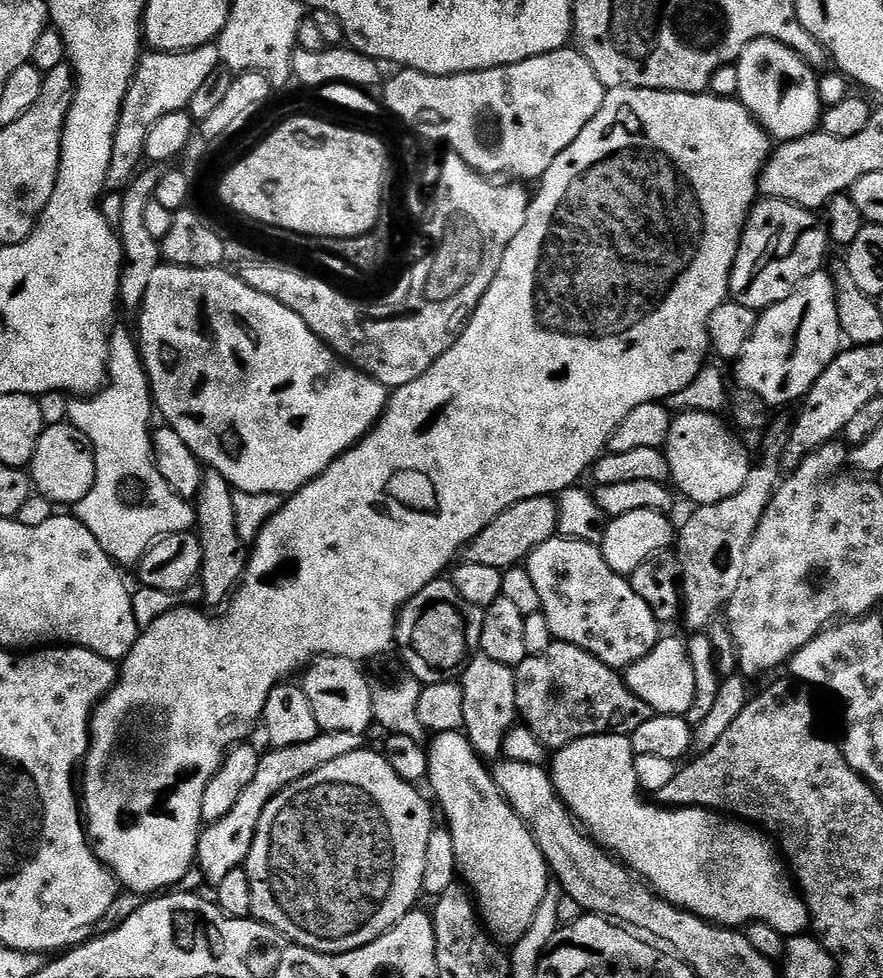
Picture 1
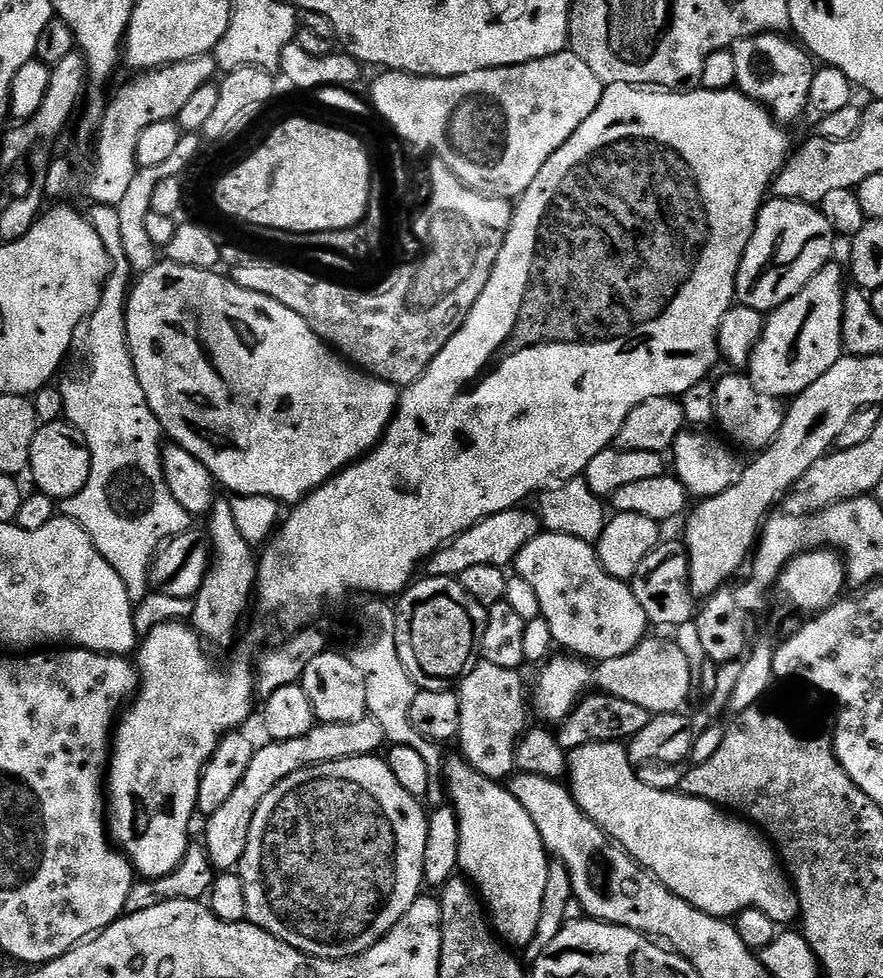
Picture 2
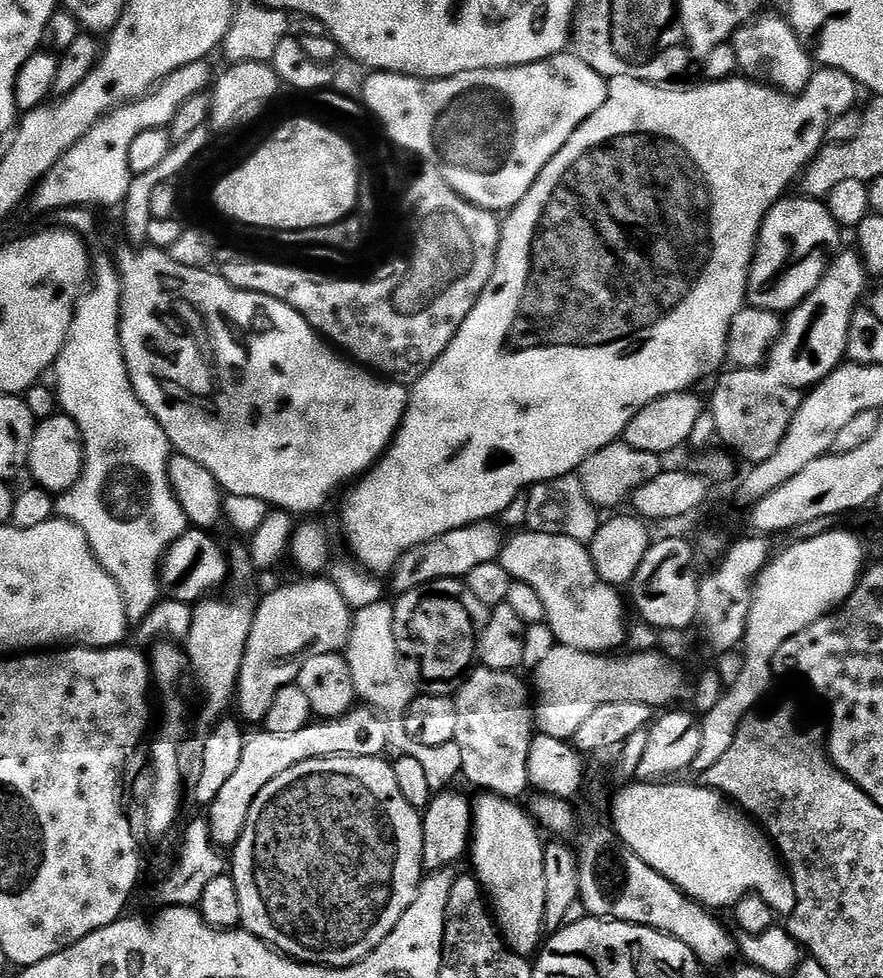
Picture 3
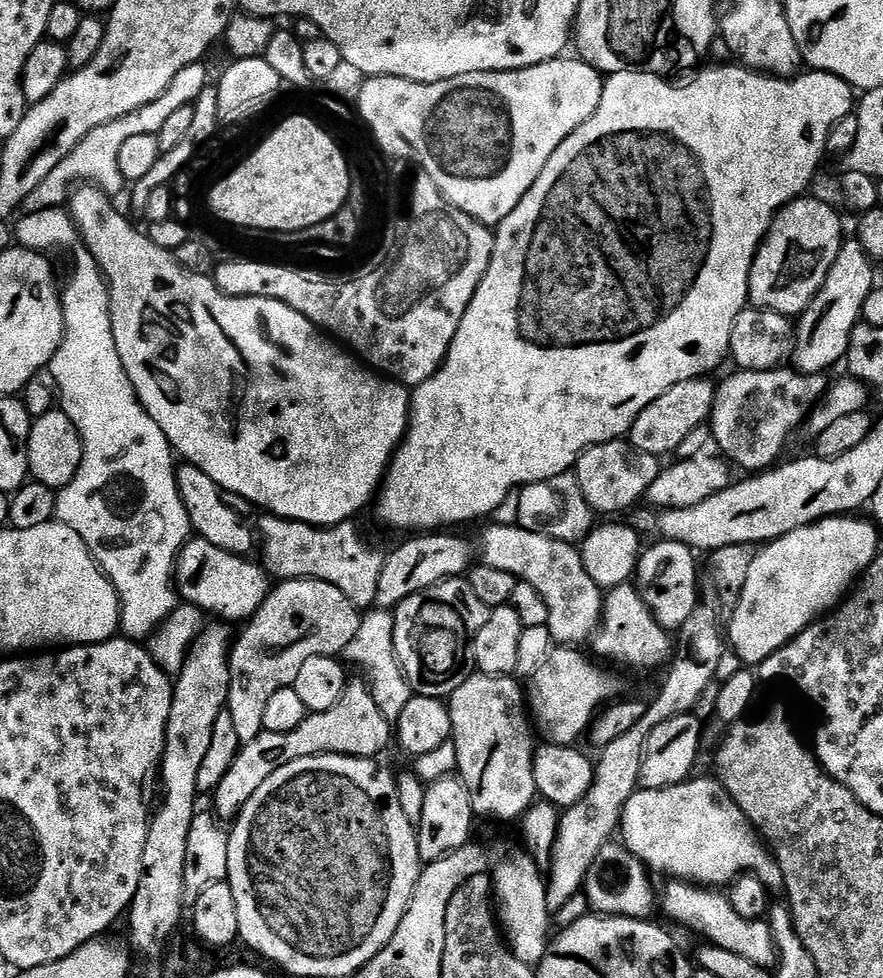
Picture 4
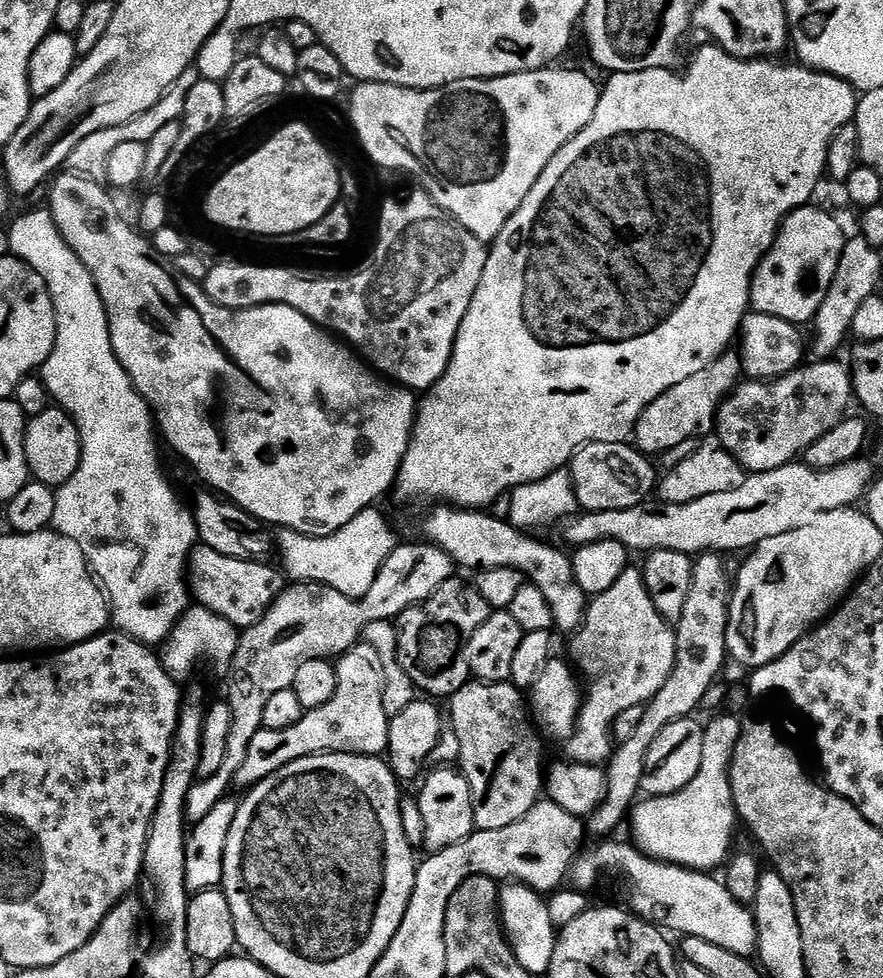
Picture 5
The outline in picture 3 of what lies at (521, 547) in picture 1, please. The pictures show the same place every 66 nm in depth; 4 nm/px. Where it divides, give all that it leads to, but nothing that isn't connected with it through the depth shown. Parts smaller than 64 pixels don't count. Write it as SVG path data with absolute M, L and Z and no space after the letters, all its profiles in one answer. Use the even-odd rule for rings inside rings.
M492 520L450 530L450 534L427 540L422 546L414 546L414 550L407 552L390 573L392 588L396 594L403 594L435 580L463 580L470 574L470 570L482 566L485 562L499 561L505 539L506 532Z

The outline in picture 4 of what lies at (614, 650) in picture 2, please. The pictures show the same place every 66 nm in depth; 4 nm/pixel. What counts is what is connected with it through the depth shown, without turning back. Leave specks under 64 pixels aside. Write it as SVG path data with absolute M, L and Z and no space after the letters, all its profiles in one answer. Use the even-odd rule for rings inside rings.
M512 522L492 524L480 536L478 556L486 566L514 574L519 583L534 586L542 594L548 611L548 629L557 645L580 646L583 640L588 642L595 637L604 614L605 593L586 574L575 543L530 533Z

